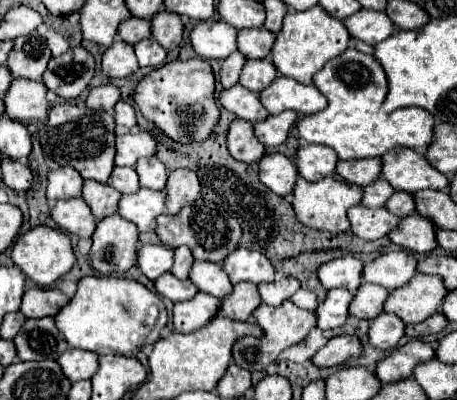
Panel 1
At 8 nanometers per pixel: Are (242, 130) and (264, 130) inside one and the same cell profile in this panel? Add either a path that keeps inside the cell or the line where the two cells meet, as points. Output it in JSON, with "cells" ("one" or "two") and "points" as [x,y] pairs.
{"cells":"two","points":[[253,124],[254,135],[256,136],[256,139],[258,139],[258,141],[260,141],[260,143],[262,143],[262,145],[265,145],[267,148]]}

